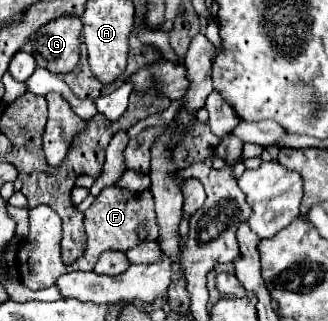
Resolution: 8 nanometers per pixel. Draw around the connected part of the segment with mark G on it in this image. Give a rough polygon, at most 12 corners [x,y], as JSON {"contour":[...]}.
{"contour":[[61,16],[31,36],[39,66],[67,74],[79,62],[81,20]]}

